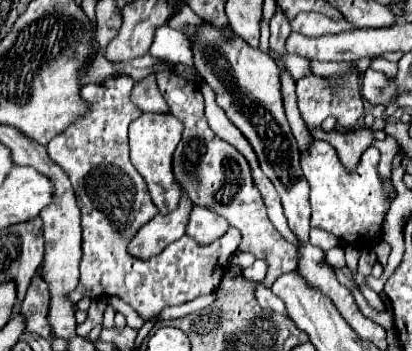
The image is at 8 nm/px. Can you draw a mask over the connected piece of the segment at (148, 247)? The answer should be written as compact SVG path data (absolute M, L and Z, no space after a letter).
M189 197L179 199L179 207L169 215L157 215L153 217L129 243L129 253L147 259L151 255L161 253L169 243L177 241L181 235L185 235L185 225L189 219L189 213L193 209L193 203Z

